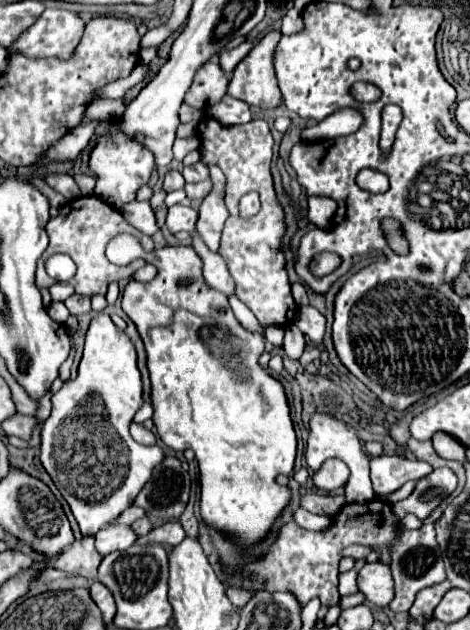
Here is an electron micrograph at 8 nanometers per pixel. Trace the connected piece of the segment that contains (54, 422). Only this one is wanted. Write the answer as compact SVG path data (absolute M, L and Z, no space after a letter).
M100 313L90 321L84 355L78 365L78 377L62 385L62 389L52 395L52 413L44 421L40 431L40 461L52 477L54 485L60 489L62 497L68 501L84 535L96 535L102 527L110 525L124 509L128 509L152 477L154 467L164 461L162 447L146 447L130 437L128 427L142 403L142 379L136 367L136 349L126 333L118 331L106 313Z

